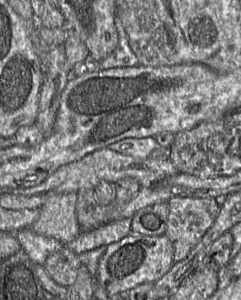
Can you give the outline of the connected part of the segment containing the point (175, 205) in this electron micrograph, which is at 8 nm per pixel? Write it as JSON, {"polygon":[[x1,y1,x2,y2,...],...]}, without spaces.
{"polygon":[[174,197,168,201,169,213,164,235,174,247,173,260,184,260,213,225,220,212,220,199]]}

